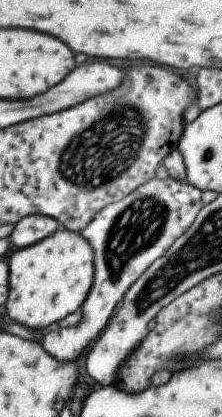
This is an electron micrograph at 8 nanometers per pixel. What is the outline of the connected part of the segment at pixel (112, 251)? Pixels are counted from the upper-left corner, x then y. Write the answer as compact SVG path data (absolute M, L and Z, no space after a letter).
M170 176L165 177L165 179L149 179L143 185L133 189L131 193L127 193L125 197L121 197L119 201L105 205L105 208L101 209L100 213L97 213L93 220L85 225L84 229L77 231L89 243L89 246L92 247L92 253L95 255L95 280L92 282L87 299L78 310L79 317L83 317L84 320L75 327L57 327L57 329L47 333L43 338L42 345L48 353L51 353L59 361L73 361L81 356L81 351L99 335L99 331L104 329L105 325L108 325L113 307L120 304L125 291L153 261L165 254L165 251L169 249L173 241L177 240L177 237L181 237L187 231L191 221L195 219L202 207L200 195L200 191L191 187L185 180L176 181Z

